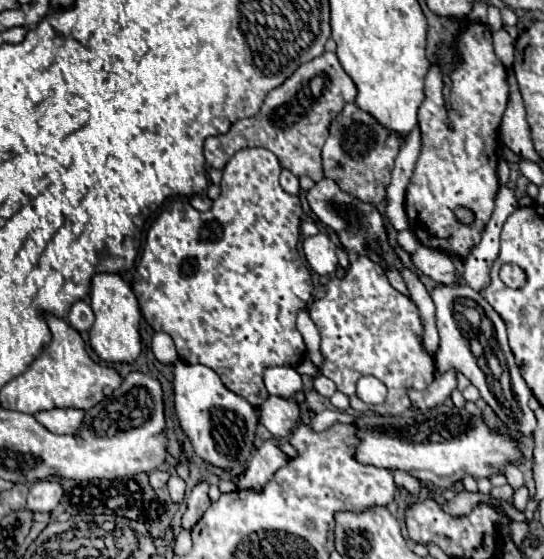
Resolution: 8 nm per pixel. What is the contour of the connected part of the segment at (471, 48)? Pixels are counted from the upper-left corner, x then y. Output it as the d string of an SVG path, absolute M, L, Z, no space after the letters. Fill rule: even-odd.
M467 20L455 44L461 60L449 72L453 82L451 112L445 108L441 94L443 66L433 64L425 78L427 98L419 108L419 130L423 146L405 192L405 212L409 218L409 228L423 246L455 254L463 260L471 254L473 246L479 244L481 232L493 214L493 200L499 190L499 126L503 110L509 102L509 86L505 66L493 52L491 30L487 24ZM449 124L453 130L449 130ZM457 208L471 210L473 224L463 224L455 216Z

